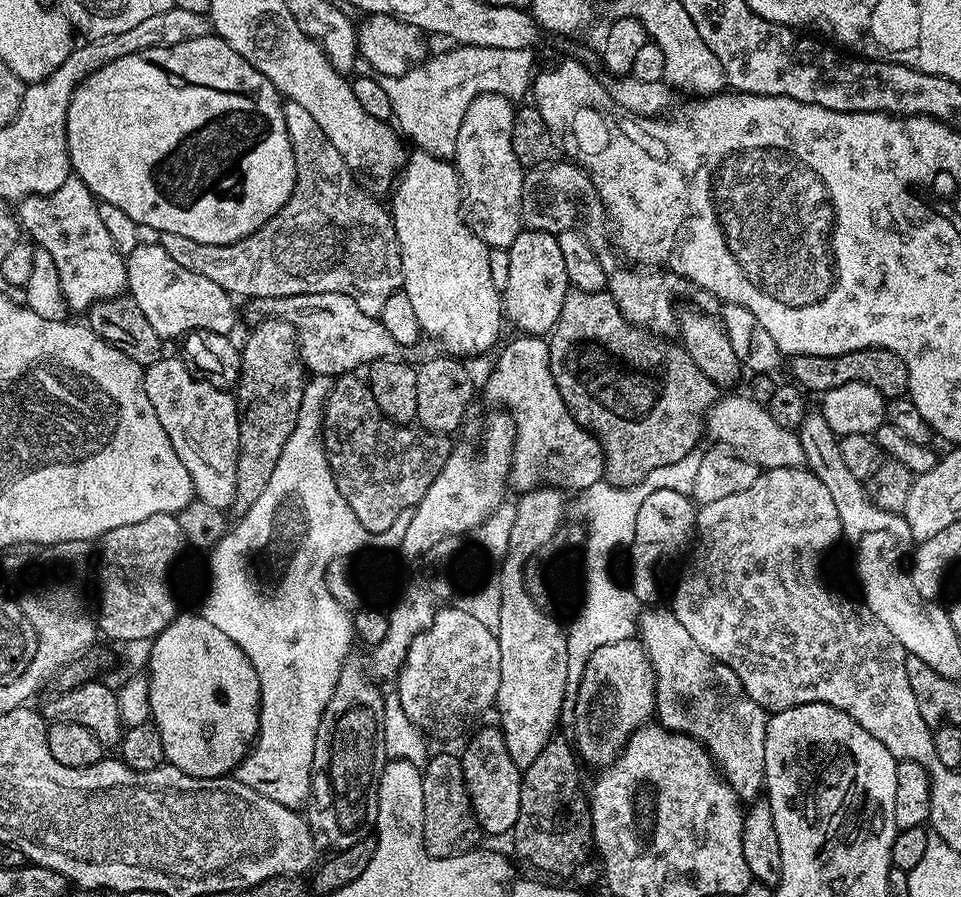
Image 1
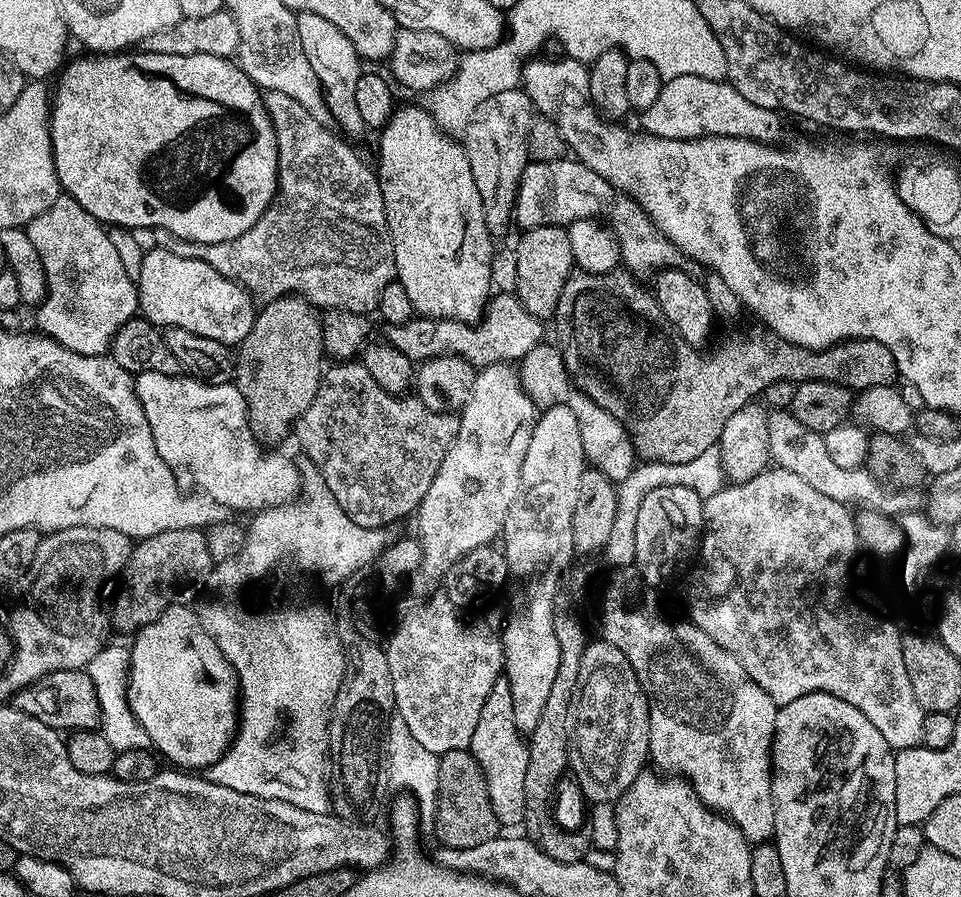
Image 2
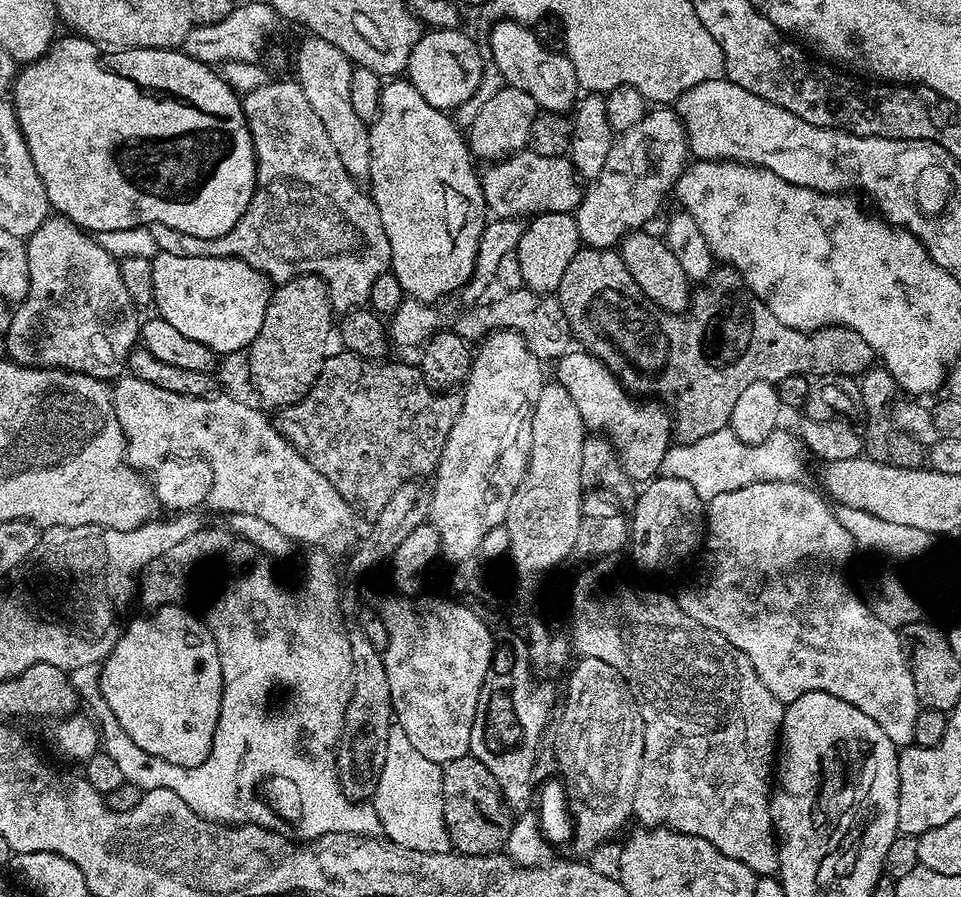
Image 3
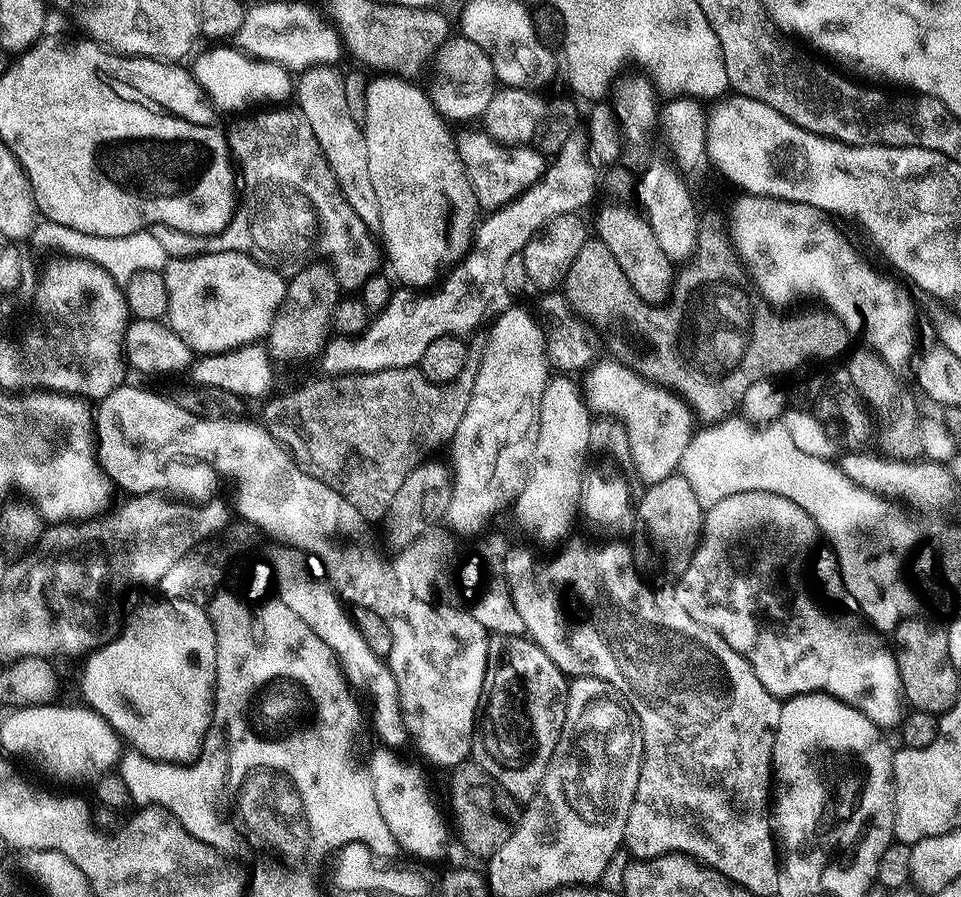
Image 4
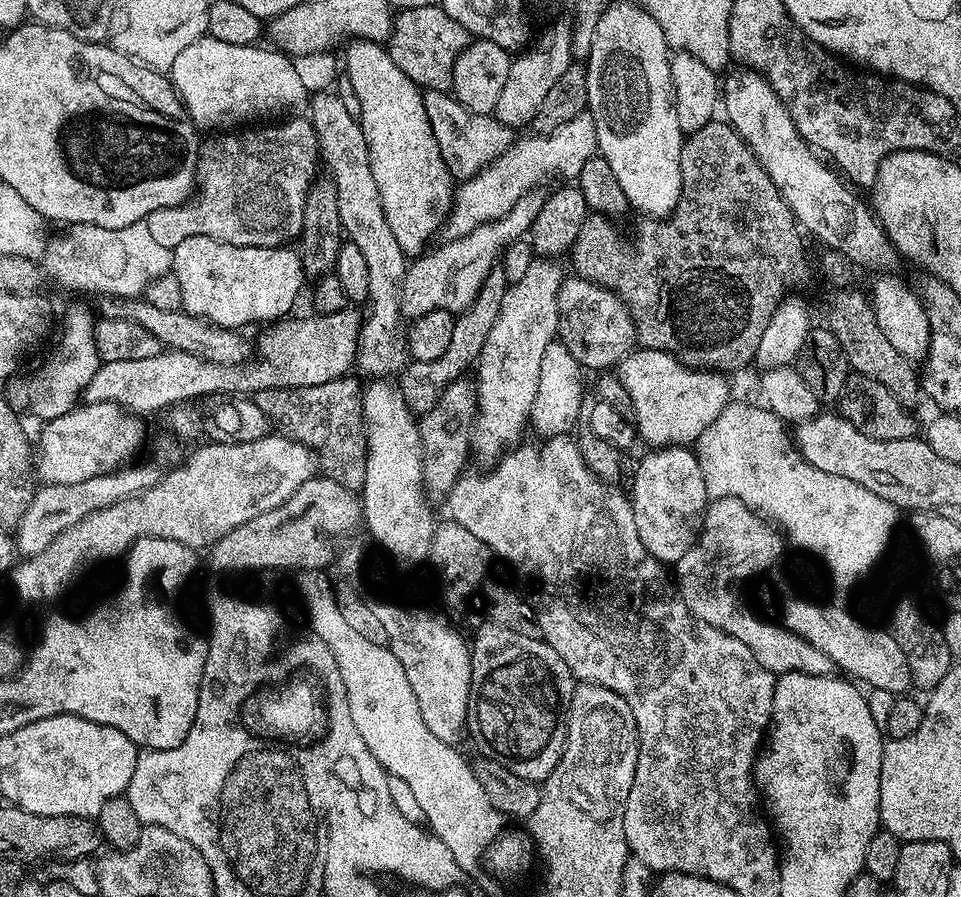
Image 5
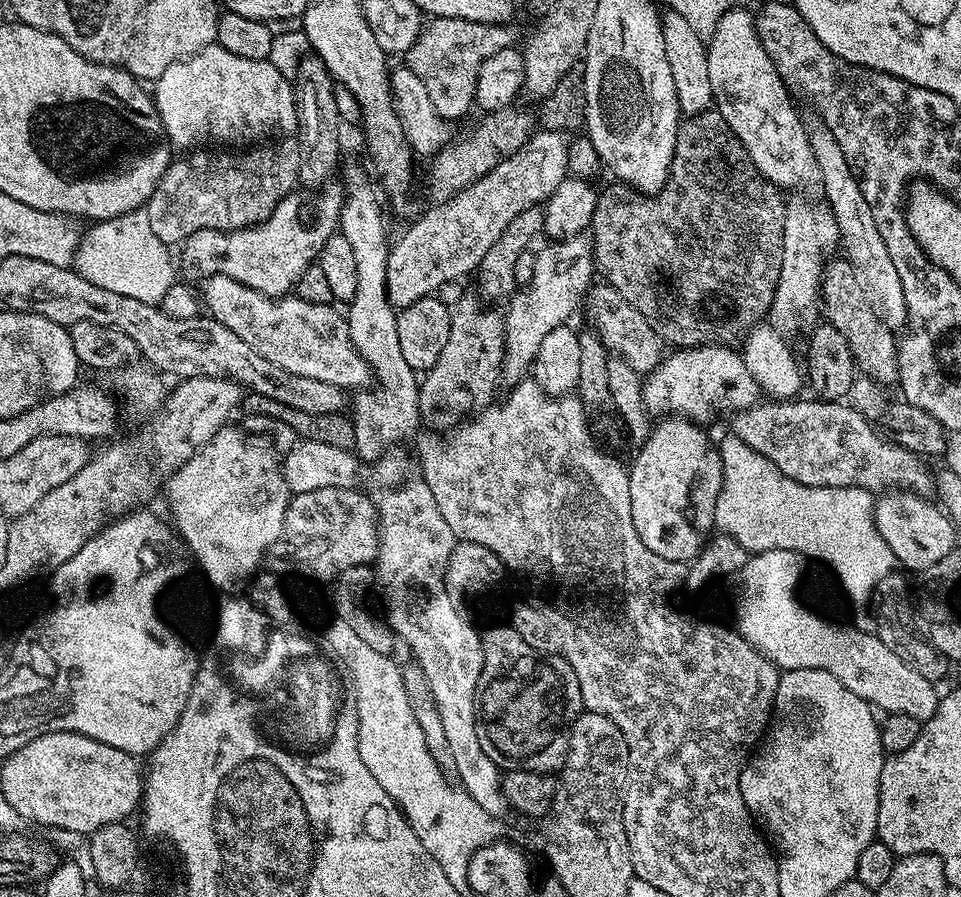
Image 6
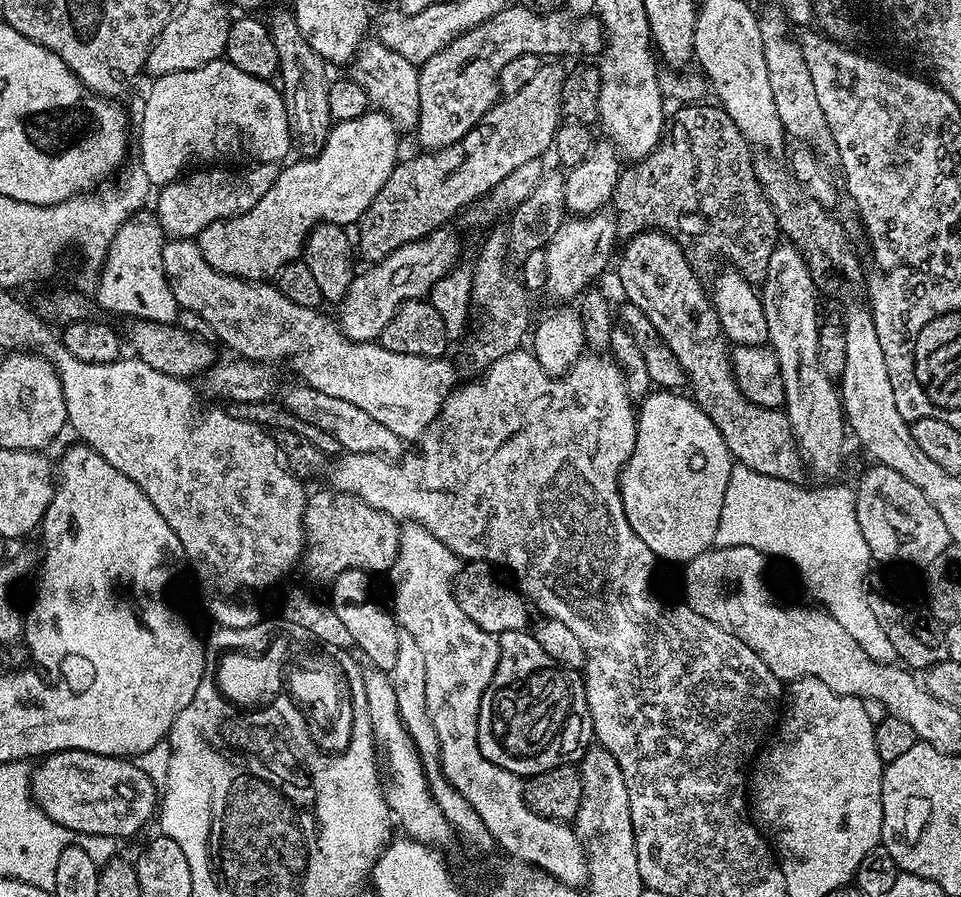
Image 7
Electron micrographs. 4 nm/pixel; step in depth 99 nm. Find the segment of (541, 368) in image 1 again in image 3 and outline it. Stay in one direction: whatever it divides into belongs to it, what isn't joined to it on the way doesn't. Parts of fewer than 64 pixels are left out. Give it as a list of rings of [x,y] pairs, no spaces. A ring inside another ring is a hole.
[[[569,350],[561,360],[555,361],[554,368],[556,368],[555,379],[566,390],[566,394],[574,398],[574,406],[578,406],[582,414],[585,429],[596,434],[606,434],[607,440],[616,449],[621,465],[630,479],[635,482],[647,482],[653,479],[663,469],[664,455],[667,454],[674,440],[672,417],[668,409],[659,402],[637,402],[624,391],[616,374],[589,352]]]

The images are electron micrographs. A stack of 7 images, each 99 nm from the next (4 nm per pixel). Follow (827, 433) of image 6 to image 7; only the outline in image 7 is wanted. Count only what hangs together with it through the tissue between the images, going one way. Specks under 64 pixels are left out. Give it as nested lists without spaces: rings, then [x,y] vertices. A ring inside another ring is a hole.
[[[655,230],[629,236],[625,244],[628,245],[624,249],[623,247],[619,249],[615,264],[617,263],[616,276],[620,279],[625,294],[628,295],[625,296],[627,303],[638,306],[638,310],[642,310],[646,318],[650,318],[654,330],[658,330],[666,346],[670,346],[674,358],[678,358],[682,366],[687,387],[689,389],[692,387],[691,399],[695,400],[696,405],[704,411],[706,418],[710,418],[710,422],[718,426],[718,434],[722,434],[733,461],[737,465],[754,470],[758,474],[766,474],[770,478],[795,481],[796,475],[802,471],[802,461],[788,419],[780,408],[763,408],[750,402],[742,394],[736,377],[732,375],[729,340],[724,336],[711,299],[706,295],[705,285],[704,288],[700,285],[699,278],[692,273],[692,268],[688,265],[689,257],[682,245],[675,238]]]

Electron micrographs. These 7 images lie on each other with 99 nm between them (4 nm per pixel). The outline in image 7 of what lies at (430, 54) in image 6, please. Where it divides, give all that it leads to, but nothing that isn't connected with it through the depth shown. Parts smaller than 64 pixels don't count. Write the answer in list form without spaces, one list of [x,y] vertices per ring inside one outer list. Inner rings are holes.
[[[519,4],[504,7],[419,65],[420,122],[414,129],[419,147],[424,150],[445,148],[466,135],[499,99],[500,72],[513,58],[522,54],[539,58],[586,54],[585,57],[592,58],[599,55],[604,46],[602,22],[594,14],[573,16],[566,10],[539,13]],[[554,54],[558,56],[552,56]]]

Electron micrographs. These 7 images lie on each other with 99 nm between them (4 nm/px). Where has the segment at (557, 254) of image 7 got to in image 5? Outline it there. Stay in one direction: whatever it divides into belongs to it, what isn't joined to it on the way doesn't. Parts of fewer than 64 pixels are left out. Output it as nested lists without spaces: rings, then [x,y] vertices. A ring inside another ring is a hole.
[[[534,258],[525,276],[519,282],[509,284],[506,298],[502,298],[498,322],[494,322],[494,330],[490,330],[486,346],[482,346],[474,377],[479,408],[474,429],[474,452],[484,460],[499,461],[525,439],[524,431],[529,431],[532,407],[538,398],[542,358],[560,331],[558,294],[560,283],[566,276],[560,273],[556,264],[559,263],[552,258]]]

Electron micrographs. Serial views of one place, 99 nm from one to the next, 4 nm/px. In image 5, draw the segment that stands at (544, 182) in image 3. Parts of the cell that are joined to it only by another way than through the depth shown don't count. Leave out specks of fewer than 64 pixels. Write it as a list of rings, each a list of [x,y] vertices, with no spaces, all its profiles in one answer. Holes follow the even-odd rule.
[[[428,90],[422,97],[426,118],[440,147],[440,156],[457,181],[469,180],[484,168],[490,167],[498,157],[506,154],[514,143],[513,129],[506,127],[501,120],[496,119],[495,115],[472,113],[448,92]]]

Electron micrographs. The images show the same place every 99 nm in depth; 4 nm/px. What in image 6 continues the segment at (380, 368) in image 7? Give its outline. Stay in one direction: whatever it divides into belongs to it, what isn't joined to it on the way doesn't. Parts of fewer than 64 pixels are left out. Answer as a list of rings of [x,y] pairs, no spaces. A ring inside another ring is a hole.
[[[209,276],[203,281],[202,304],[211,319],[222,322],[226,330],[234,330],[242,342],[254,346],[262,358],[274,362],[274,366],[282,366],[282,370],[290,370],[290,374],[298,374],[301,378],[315,378],[318,382],[330,382],[330,386],[338,386],[345,390],[364,390],[373,383],[372,368],[358,354],[354,342],[348,333],[348,322],[343,315],[335,312],[332,304],[315,304],[301,300],[295,294],[273,298],[246,286],[242,282],[234,282],[229,276]]]

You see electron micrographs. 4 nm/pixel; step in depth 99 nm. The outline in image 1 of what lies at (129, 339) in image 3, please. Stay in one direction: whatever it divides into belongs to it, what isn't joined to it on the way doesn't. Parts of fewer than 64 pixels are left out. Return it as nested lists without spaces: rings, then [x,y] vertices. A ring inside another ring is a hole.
[[[74,174],[69,175],[58,190],[54,190],[45,196],[27,196],[25,200],[19,201],[18,219],[21,229],[28,232],[31,243],[36,248],[46,250],[50,258],[54,258],[54,266],[58,270],[58,282],[62,286],[64,301],[68,304],[73,313],[87,313],[92,305],[100,300],[109,300],[115,296],[125,295],[128,287],[128,265],[125,257],[120,255],[120,251],[114,246],[114,241],[110,239],[110,233],[102,223],[100,204],[92,191],[85,186]]]

